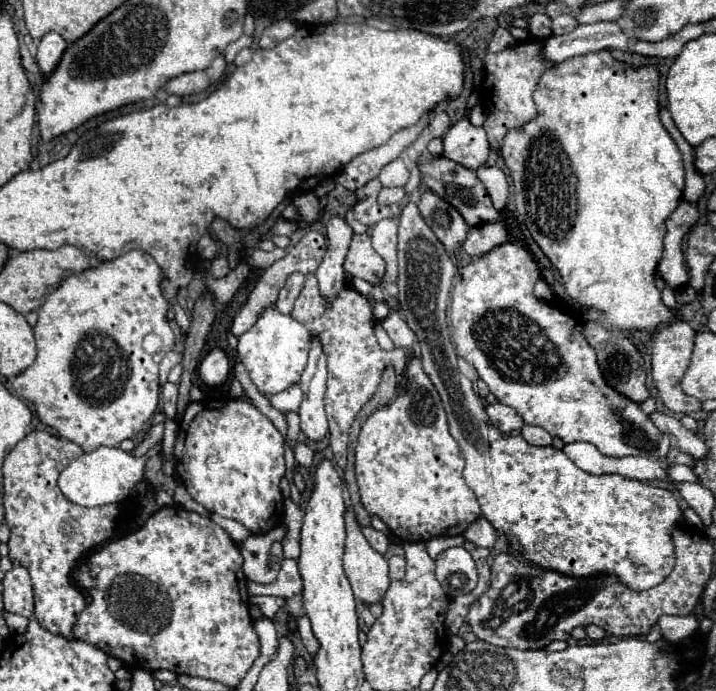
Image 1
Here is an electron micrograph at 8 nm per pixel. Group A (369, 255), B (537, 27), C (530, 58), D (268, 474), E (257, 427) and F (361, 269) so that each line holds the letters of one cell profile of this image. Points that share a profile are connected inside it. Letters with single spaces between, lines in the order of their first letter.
A F
B
C
D E

